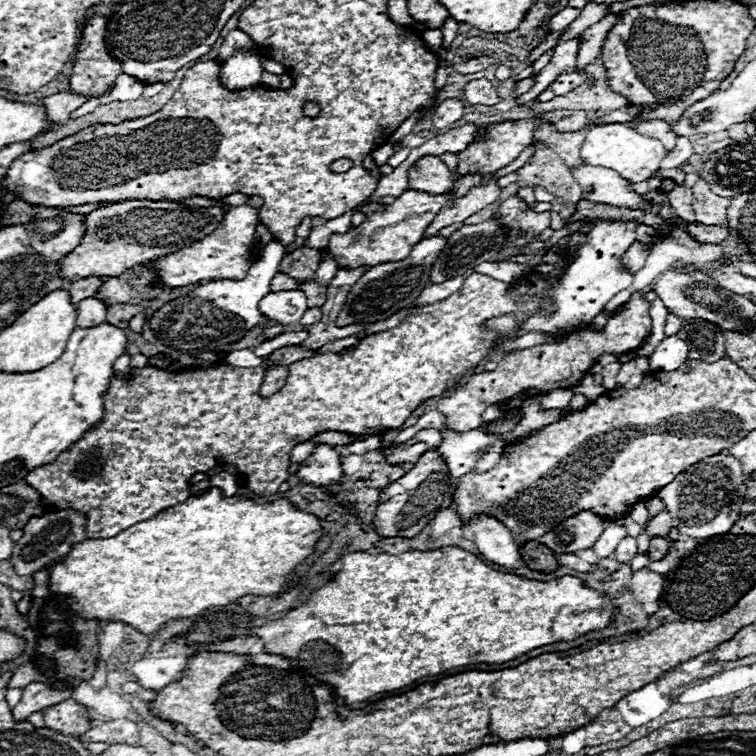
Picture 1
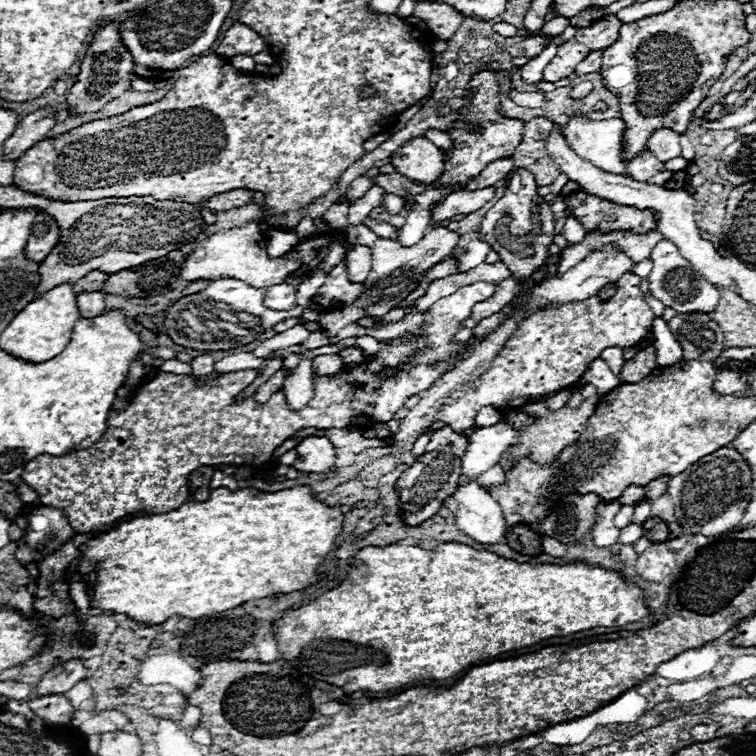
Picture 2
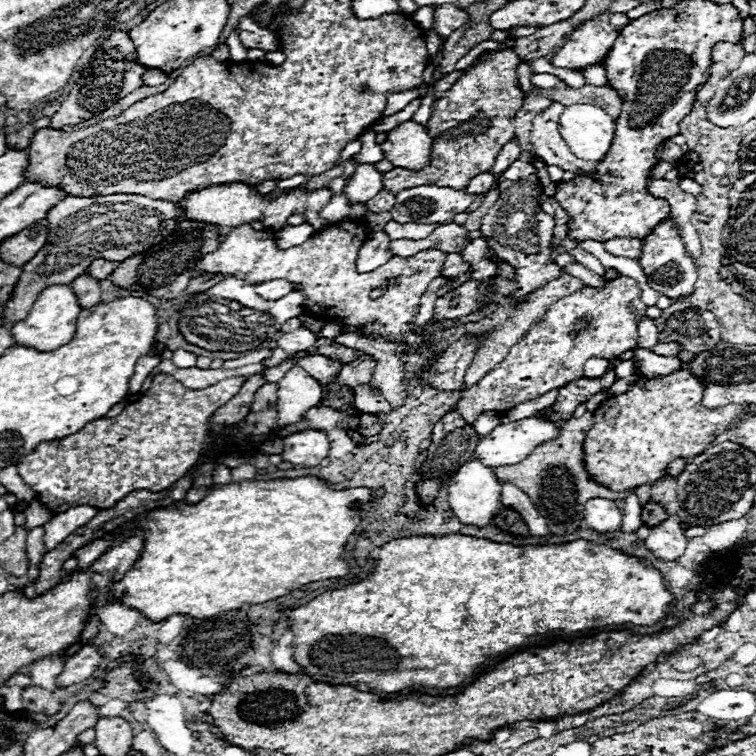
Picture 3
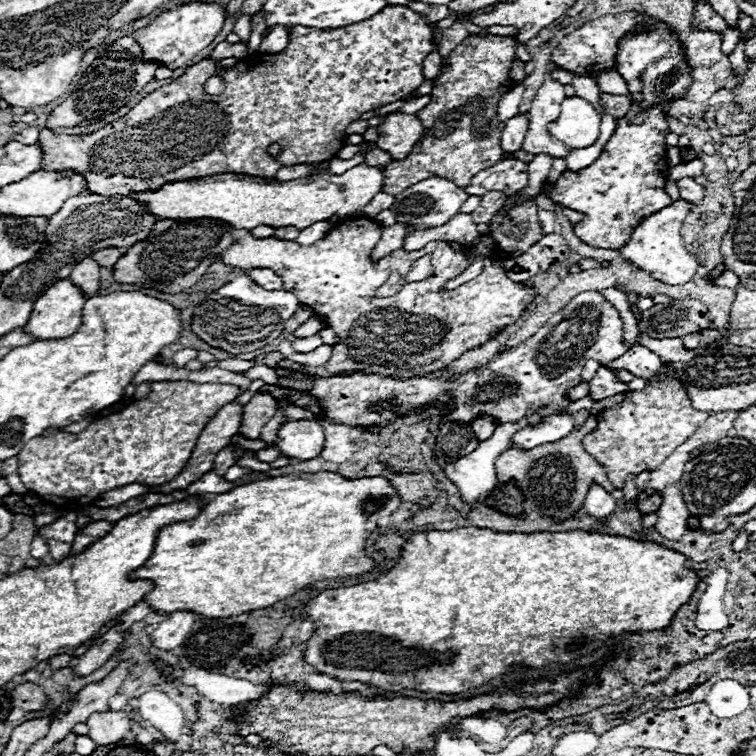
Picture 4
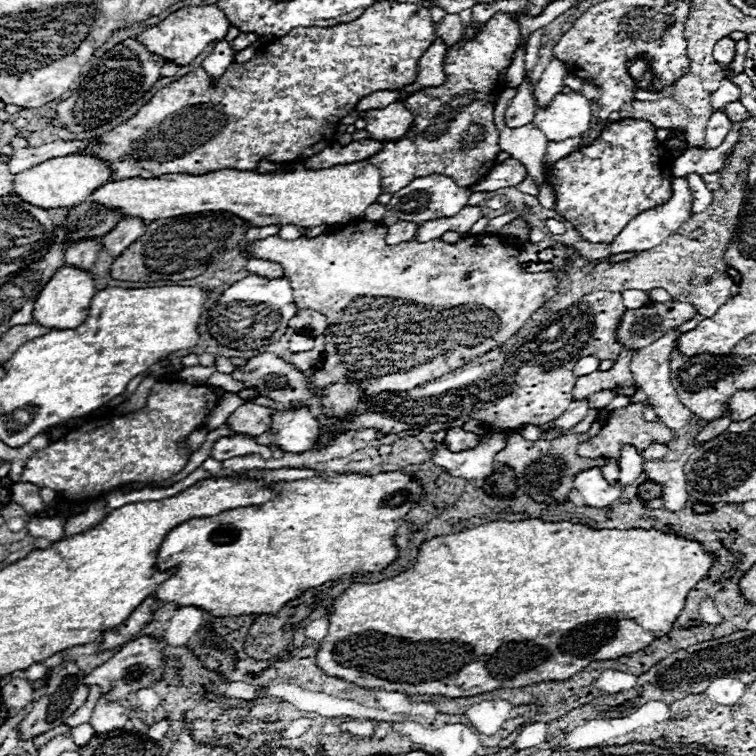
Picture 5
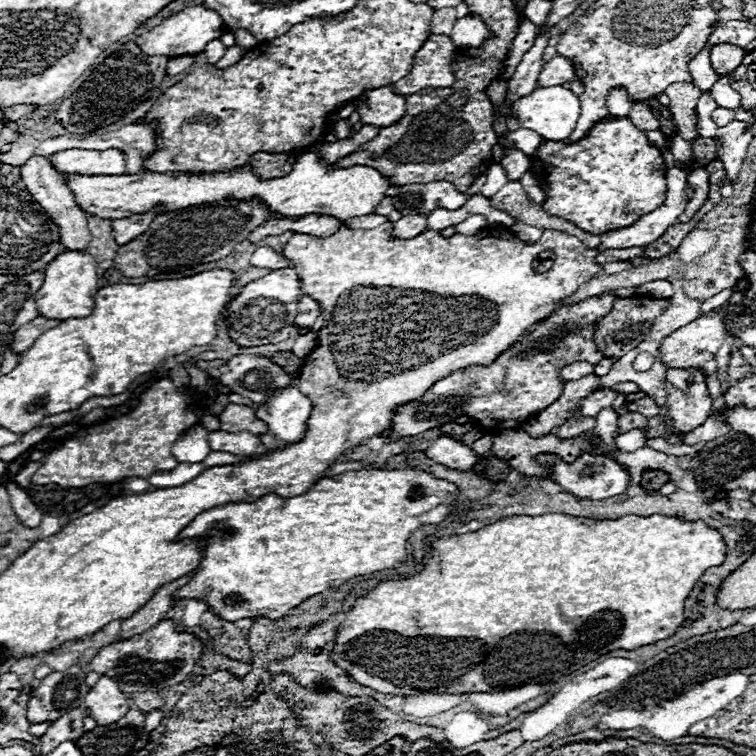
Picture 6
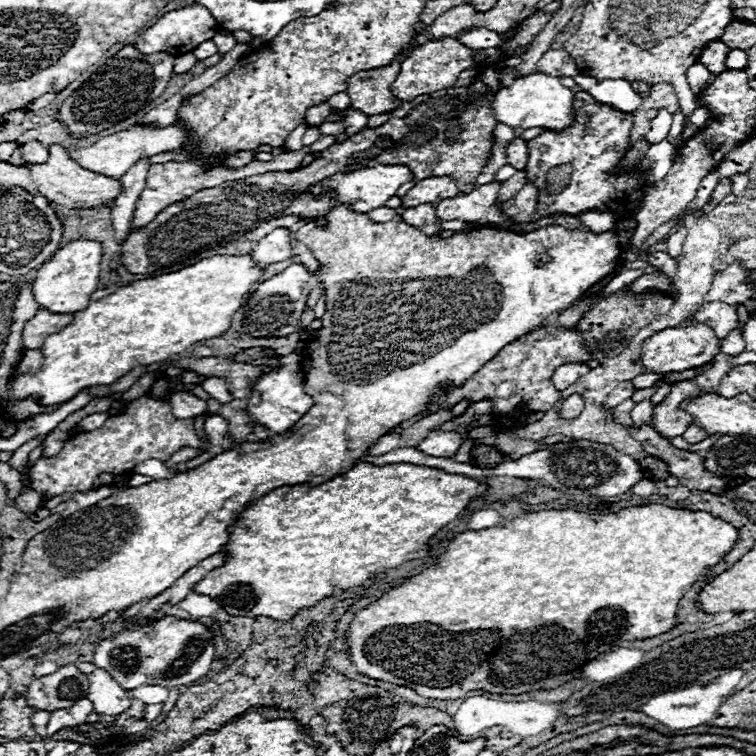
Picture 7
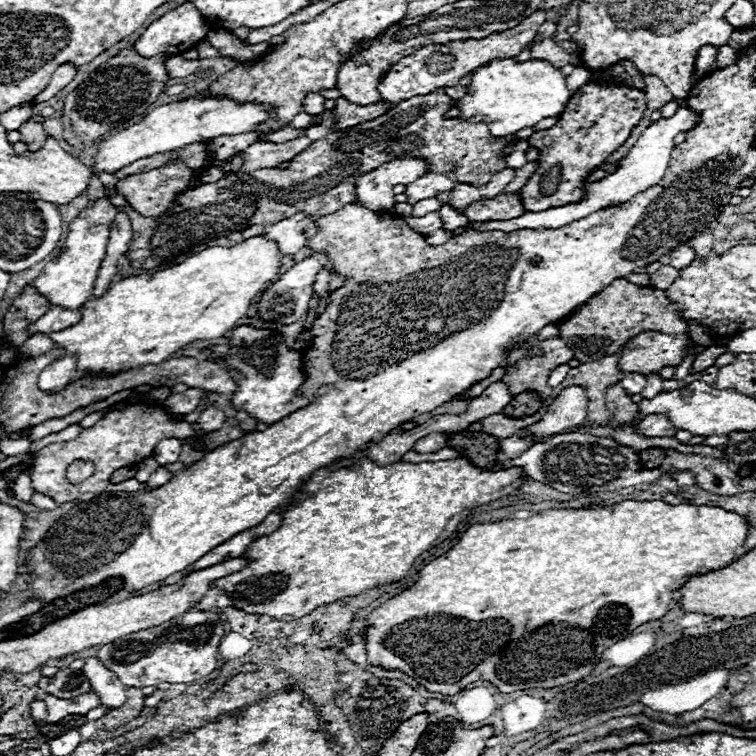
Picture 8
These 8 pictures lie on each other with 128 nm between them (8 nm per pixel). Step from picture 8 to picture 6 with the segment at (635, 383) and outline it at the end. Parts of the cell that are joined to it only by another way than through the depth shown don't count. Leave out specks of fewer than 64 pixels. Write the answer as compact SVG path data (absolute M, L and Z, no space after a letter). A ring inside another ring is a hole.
M600 390L600 392L594 392L594 394L586 396L586 398L582 398L576 408L578 408L584 416L596 416L602 408L612 406L614 396L616 396L616 392L612 392L612 390Z

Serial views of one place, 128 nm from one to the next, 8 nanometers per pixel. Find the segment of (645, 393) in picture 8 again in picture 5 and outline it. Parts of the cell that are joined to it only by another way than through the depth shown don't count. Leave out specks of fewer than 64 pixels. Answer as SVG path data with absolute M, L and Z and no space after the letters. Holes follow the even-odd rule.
M624 446L622 448L622 462L620 462L620 482L624 486L628 486L640 474L642 474L642 456L632 446Z

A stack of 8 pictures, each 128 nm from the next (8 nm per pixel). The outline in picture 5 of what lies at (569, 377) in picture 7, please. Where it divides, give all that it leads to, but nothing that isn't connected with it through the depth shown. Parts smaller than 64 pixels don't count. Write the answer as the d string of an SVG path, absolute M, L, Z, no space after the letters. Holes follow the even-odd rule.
M584 356L584 358L580 358L578 360L578 364L574 366L574 376L578 378L578 376L586 376L586 374L592 374L592 372L596 372L598 370L598 366L600 366L600 360L594 360L592 356Z

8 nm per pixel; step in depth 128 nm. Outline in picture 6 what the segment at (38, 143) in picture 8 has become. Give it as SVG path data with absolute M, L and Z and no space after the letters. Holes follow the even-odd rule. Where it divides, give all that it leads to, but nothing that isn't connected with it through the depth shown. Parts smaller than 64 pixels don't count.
M32 156L24 166L22 166L22 184L34 196L34 200L46 210L46 214L54 220L54 224L60 228L60 244L66 250L88 250L90 244L90 230L88 230L88 214L76 204L74 194L64 186L56 170L52 168L50 160L44 156Z

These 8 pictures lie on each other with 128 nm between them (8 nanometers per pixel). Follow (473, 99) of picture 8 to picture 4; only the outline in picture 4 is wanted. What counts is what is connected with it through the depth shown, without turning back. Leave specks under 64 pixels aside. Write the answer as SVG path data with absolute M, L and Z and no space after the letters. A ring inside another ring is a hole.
M572 96L562 102L562 112L560 112L558 120L550 124L550 132L554 138L562 140L570 148L588 148L598 140L600 124L602 124L602 116L598 114L598 110L590 102L586 102L584 98Z

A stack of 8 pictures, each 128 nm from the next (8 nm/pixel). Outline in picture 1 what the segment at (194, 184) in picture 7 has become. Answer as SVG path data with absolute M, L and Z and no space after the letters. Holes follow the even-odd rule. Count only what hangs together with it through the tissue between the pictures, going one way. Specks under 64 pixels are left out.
M88 276L88 278L80 278L68 284L70 290L70 298L74 304L78 304L82 298L86 296L94 296L98 292L98 288L102 286L102 278L98 276Z

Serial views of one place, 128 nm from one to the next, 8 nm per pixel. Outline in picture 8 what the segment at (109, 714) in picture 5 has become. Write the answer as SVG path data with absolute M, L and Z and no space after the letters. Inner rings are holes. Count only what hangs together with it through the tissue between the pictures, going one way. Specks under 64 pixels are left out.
M96 656L86 658L86 666L82 670L92 690L100 696L102 706L112 710L112 708L120 708L126 702L126 686Z

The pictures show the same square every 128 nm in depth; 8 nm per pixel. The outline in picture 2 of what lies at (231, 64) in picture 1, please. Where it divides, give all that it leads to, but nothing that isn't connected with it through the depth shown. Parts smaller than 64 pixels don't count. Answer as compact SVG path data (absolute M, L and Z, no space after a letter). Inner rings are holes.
M234 56L234 58L230 60L230 64L232 64L238 72L242 72L242 74L252 74L254 68L256 68L256 62L252 60L252 56Z

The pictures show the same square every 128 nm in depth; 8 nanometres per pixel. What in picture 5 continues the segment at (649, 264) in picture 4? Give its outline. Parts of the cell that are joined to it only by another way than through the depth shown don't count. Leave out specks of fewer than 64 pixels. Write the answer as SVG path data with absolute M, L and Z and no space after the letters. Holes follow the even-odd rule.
M674 178L672 180L672 198L666 204L648 210L648 218L644 218L644 212L642 212L634 220L630 220L630 224L618 234L618 238L614 238L614 242L610 244L610 250L612 250L612 254L650 250L650 248L658 246L664 238L668 238L678 226L682 226L690 214L692 214L692 196L690 196L686 178Z

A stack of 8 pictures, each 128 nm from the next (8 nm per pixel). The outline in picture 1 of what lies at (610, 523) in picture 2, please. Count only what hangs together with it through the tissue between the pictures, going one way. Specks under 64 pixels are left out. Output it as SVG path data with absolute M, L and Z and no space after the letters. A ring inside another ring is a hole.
M612 522L612 524L602 532L602 536L596 540L596 544L594 544L594 552L596 552L600 558L608 558L610 554L614 554L616 546L618 546L620 540L626 538L626 536L628 536L626 526Z

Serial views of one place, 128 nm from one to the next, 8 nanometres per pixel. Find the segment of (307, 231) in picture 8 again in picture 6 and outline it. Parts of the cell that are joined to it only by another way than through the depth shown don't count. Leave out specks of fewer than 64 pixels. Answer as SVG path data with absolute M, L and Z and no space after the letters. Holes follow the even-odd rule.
M262 246L262 248L258 248L258 250L252 254L250 264L256 266L256 268L268 268L268 270L288 268L288 266L278 266L276 262L280 262L280 260L282 260L282 256L280 256L276 250L272 250L272 248L268 248L268 246Z

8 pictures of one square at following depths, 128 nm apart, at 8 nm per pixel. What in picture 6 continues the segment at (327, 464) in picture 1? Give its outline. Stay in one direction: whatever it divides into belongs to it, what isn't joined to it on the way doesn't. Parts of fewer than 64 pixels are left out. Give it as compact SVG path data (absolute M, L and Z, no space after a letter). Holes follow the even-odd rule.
M296 388L276 392L258 406L258 418L268 424L270 434L284 444L300 442L306 434L306 424L312 412L312 402Z

